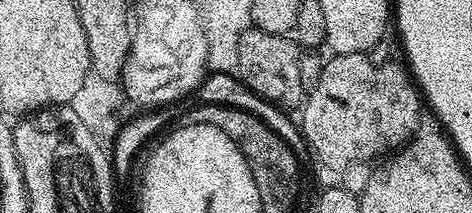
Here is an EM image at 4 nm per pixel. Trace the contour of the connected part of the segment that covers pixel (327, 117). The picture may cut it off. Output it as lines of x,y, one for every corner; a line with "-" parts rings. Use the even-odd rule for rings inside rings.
364,54
333,55
331,59
332,61
328,60
323,65
318,84
312,92
307,93
302,105
302,131
313,157
316,155
328,168
342,170
351,164
375,161
375,156
383,157
407,144
417,135
421,127
422,93
413,77
403,67
400,69
396,64
375,64
374,61
368,60
372,58

